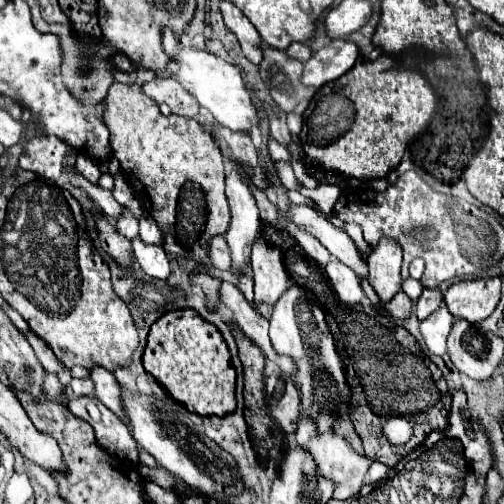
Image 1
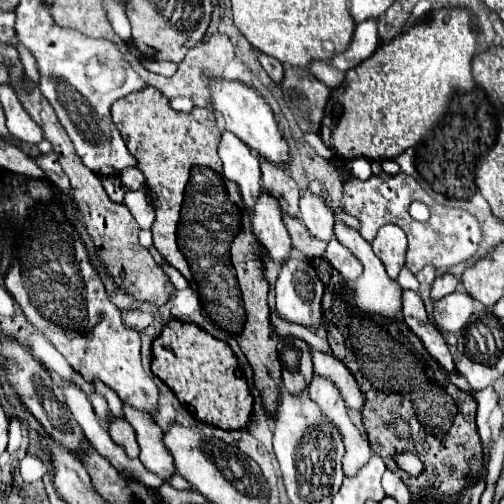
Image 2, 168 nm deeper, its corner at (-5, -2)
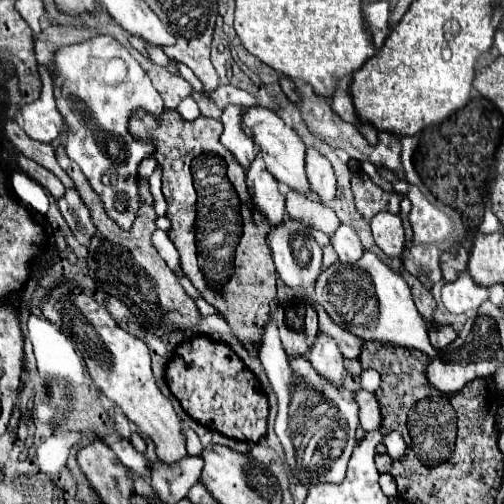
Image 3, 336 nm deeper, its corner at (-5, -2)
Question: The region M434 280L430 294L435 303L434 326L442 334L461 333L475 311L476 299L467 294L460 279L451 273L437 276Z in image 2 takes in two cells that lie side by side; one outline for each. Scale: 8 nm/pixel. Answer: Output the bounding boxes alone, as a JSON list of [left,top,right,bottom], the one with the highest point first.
[[431,273,460,300],[434,284,476,334]]

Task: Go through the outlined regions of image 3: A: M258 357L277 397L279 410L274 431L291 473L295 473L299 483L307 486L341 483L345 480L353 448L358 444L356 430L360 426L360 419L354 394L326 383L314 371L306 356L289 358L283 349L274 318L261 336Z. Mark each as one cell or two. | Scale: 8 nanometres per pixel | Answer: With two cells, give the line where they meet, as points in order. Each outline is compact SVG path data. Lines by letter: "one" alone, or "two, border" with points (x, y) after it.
A: one

